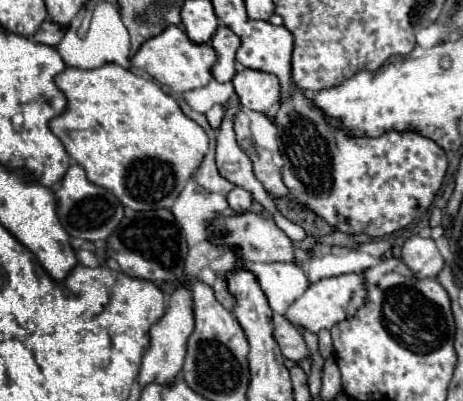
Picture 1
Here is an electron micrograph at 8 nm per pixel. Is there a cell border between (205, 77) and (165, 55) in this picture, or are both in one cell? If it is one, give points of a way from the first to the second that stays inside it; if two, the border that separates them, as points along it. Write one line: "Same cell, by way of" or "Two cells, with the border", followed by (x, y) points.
Same cell, by way of (195, 66), (186, 68)

